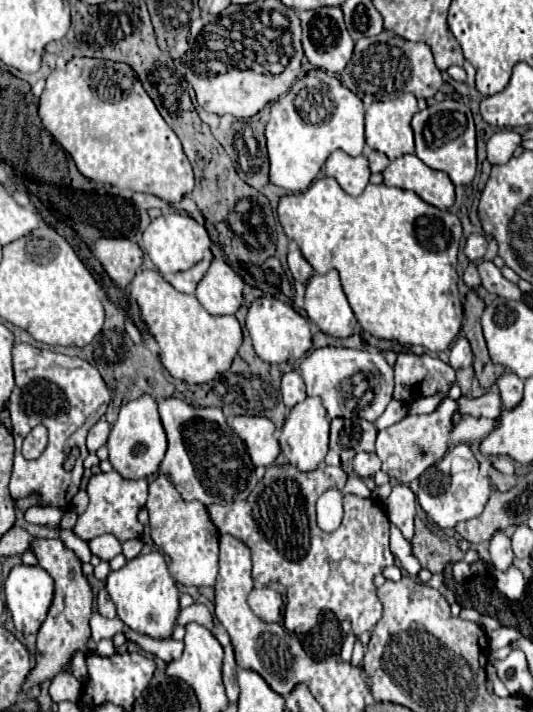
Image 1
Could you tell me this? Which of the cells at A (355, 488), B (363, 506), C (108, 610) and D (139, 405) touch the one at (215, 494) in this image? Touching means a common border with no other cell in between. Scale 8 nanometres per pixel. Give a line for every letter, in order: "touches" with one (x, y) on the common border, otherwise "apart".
A: apart
B: touches (235, 501)
C: apart
D: touches (165, 434)

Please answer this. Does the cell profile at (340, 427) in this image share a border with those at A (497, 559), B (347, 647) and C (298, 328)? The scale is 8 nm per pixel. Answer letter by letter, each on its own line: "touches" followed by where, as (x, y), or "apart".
A: apart
B: apart
C: apart

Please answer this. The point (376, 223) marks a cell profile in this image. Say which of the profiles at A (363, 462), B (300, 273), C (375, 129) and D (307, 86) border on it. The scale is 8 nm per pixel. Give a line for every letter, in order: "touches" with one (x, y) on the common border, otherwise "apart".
A: apart
B: touches (303, 257)
C: apart
D: touches (306, 188)

